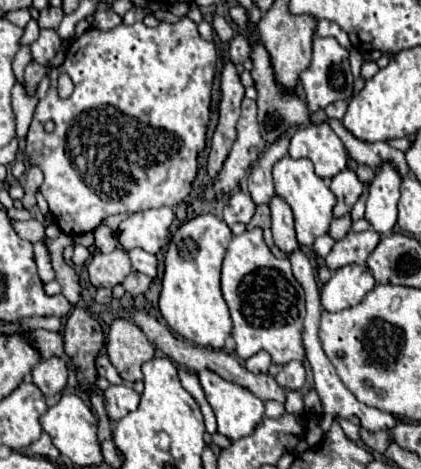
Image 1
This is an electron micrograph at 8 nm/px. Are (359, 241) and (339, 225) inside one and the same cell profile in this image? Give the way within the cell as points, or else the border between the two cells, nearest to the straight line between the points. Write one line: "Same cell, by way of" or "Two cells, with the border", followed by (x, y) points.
Two cells, with the border (335, 241), (342, 240), (342, 238), (346, 236), (346, 234), (348, 234), (348, 232), (351, 229)

